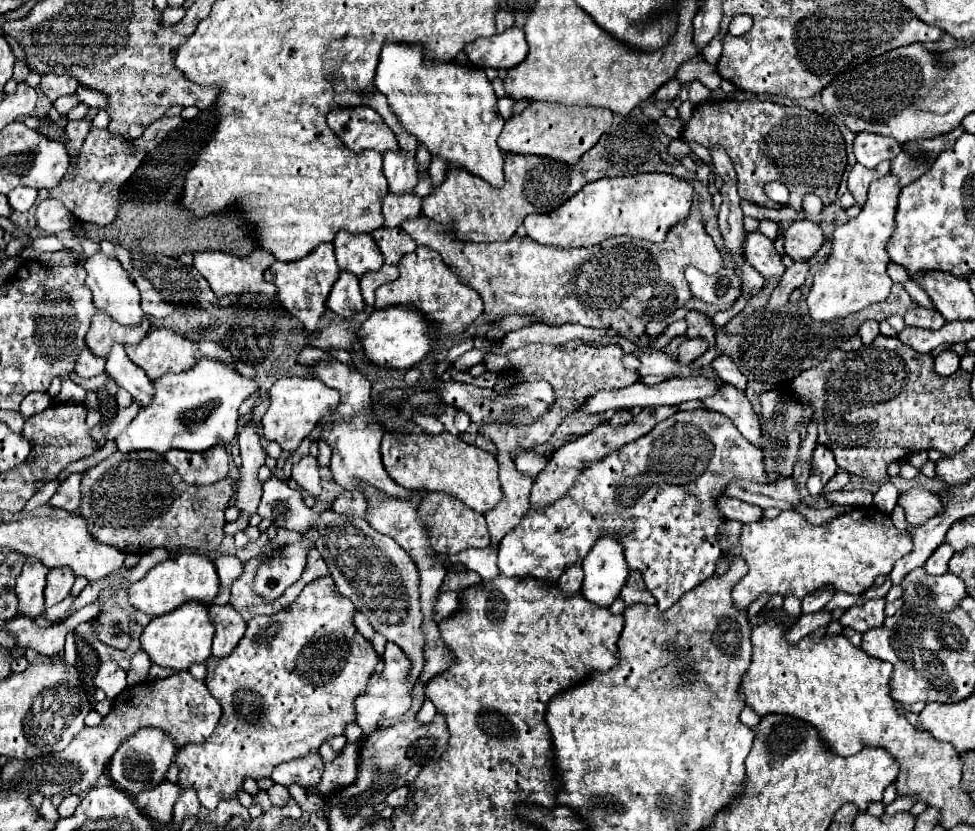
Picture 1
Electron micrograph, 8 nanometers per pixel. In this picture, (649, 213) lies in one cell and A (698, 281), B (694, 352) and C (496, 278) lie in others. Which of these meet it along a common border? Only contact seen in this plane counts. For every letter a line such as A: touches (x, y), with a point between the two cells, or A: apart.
A: apart
B: apart
C: touches (610, 237)

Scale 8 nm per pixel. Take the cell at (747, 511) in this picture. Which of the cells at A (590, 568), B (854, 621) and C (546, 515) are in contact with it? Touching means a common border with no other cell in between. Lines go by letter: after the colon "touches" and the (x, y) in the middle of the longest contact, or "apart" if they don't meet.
A: apart
B: apart
C: touches (719, 507)

